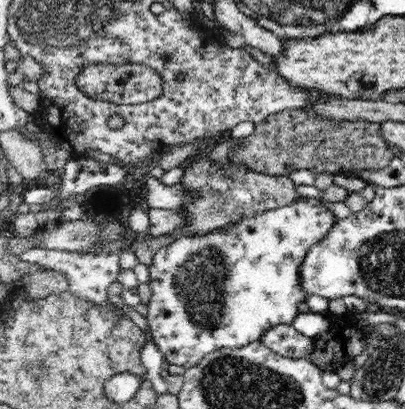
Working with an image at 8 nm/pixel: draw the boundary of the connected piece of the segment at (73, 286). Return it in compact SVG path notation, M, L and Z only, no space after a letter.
M29 248L25 252L21 252L19 257L24 262L30 262L31 264L38 264L42 266L44 271L56 270L66 276L69 286L68 291L74 294L77 298L82 298L85 302L90 302L95 306L103 306L103 304L109 304L113 309L118 309L109 302L107 292L109 292L109 286L117 280L119 276L119 256L111 252L110 255L85 255L81 256L77 251L67 250L49 250L48 248Z

